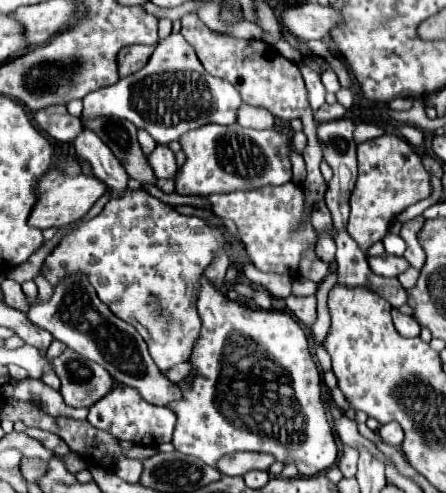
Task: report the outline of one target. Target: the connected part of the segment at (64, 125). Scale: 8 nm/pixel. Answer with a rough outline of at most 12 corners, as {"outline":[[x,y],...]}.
{"outline":[[66,106],[34,112],[34,120],[50,138],[72,142],[82,120]]}

